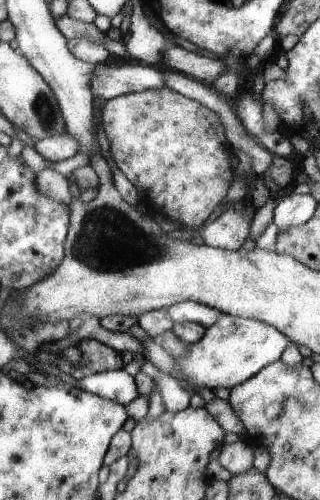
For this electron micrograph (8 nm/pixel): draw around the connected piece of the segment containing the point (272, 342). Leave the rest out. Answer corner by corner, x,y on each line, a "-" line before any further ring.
221,314
210,327
206,327
204,335
197,342
188,345
188,354
174,359
174,361
177,368
182,371
182,376
188,379
191,385
205,387
212,391
216,388
225,388
225,390
229,391
244,380
249,379
250,376
253,376
263,367
266,367
270,362
279,359
283,349
289,343
288,337
264,322

